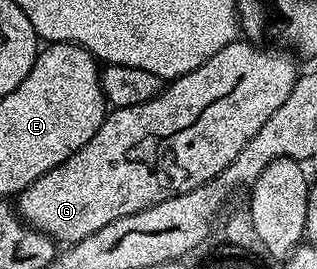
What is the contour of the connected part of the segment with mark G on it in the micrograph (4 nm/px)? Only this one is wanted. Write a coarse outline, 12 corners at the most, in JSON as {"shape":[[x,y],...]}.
{"shape":[[220,47],[16,198],[73,243],[217,177],[292,95]]}

